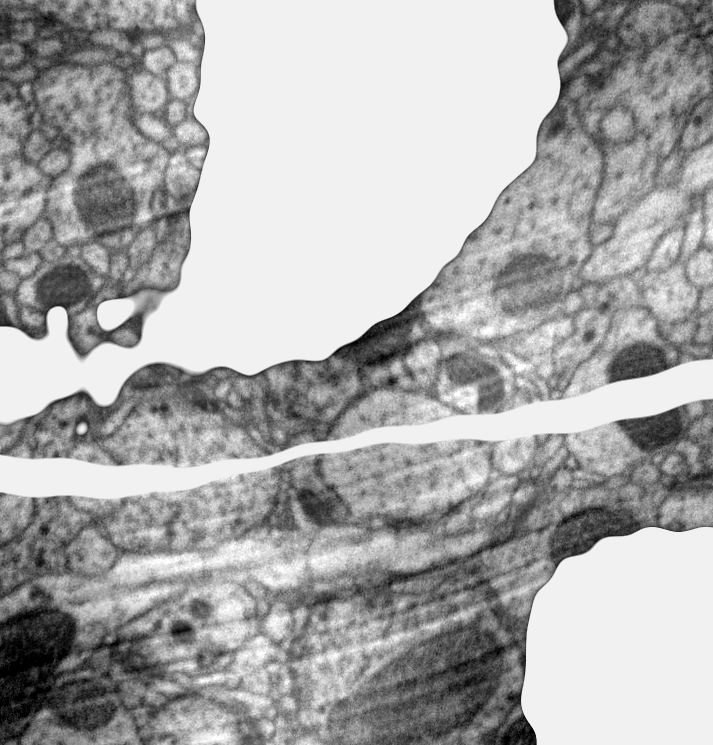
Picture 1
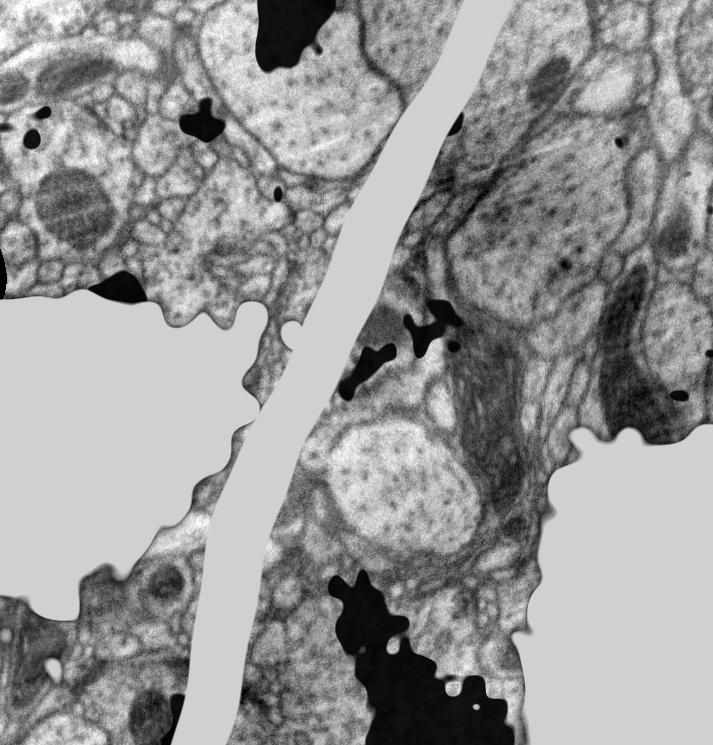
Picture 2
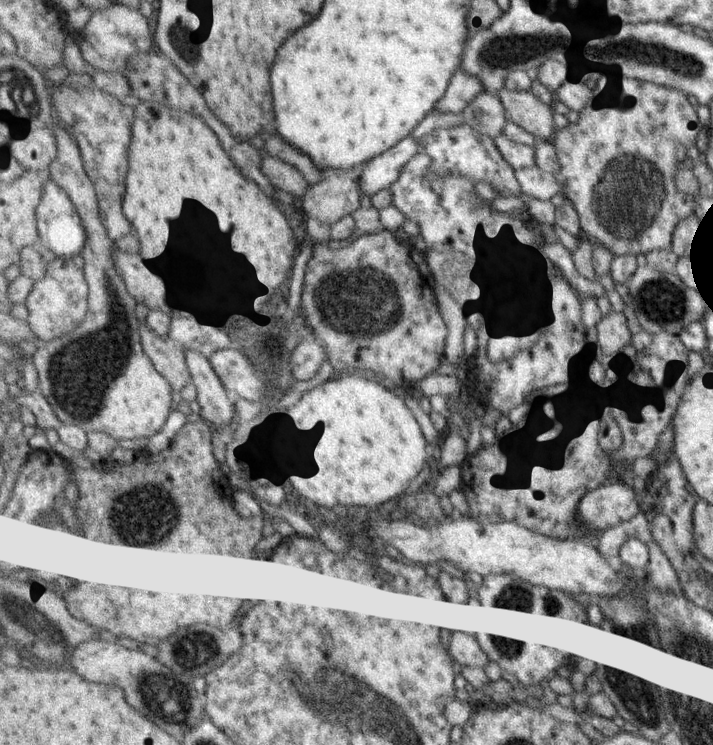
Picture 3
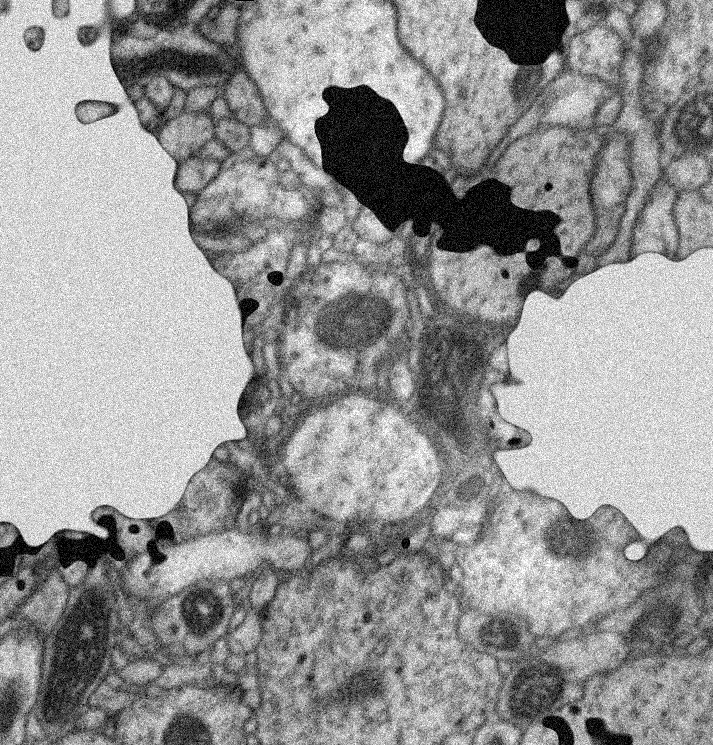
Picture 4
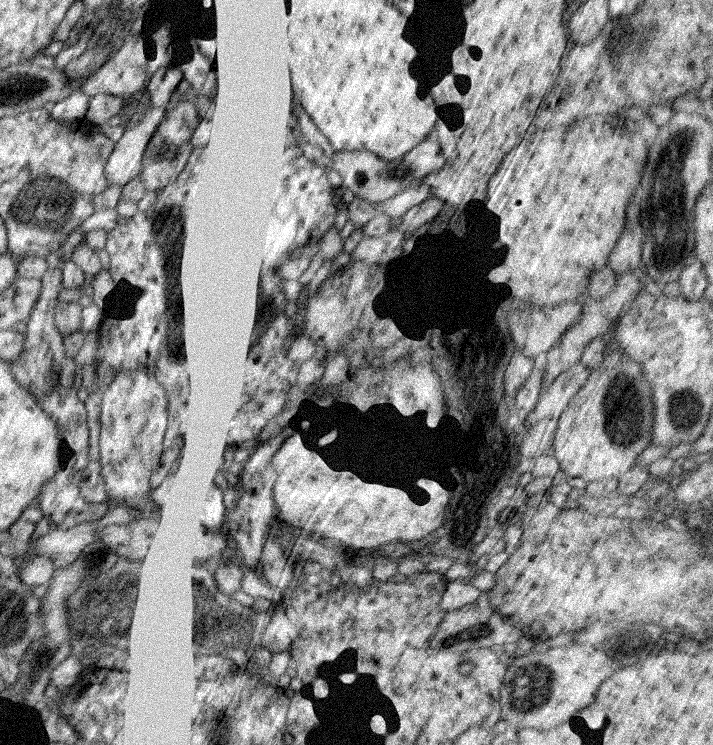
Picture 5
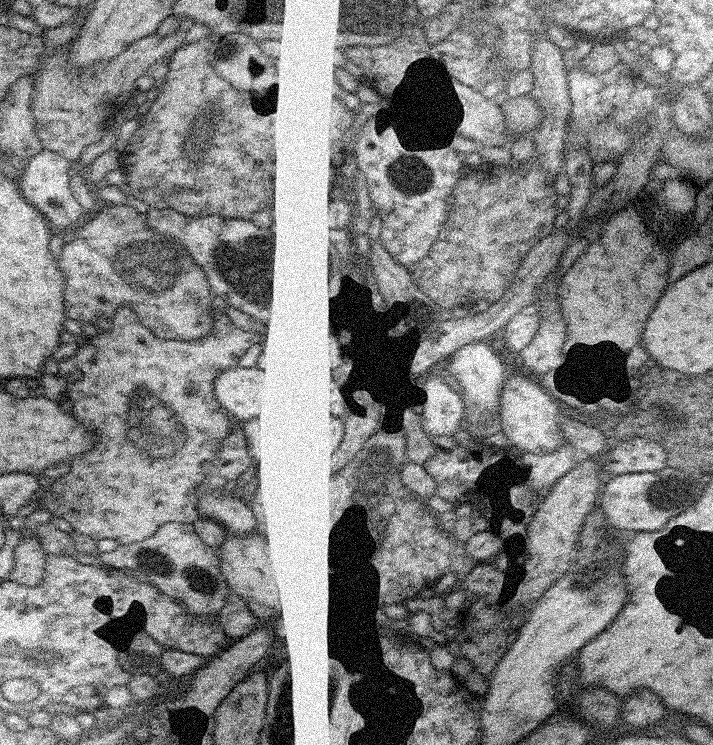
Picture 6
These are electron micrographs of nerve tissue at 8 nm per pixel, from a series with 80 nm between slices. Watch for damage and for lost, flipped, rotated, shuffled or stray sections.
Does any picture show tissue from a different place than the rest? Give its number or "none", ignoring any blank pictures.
6

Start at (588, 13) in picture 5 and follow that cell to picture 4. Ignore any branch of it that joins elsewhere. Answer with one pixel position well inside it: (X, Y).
(598, 52)

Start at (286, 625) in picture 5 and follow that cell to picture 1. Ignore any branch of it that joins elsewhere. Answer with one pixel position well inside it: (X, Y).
(255, 655)

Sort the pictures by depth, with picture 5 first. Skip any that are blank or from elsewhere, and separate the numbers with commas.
5, 2, 4, 3, 1

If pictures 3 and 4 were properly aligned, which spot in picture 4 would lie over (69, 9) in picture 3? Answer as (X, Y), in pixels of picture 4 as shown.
(649, 33)

